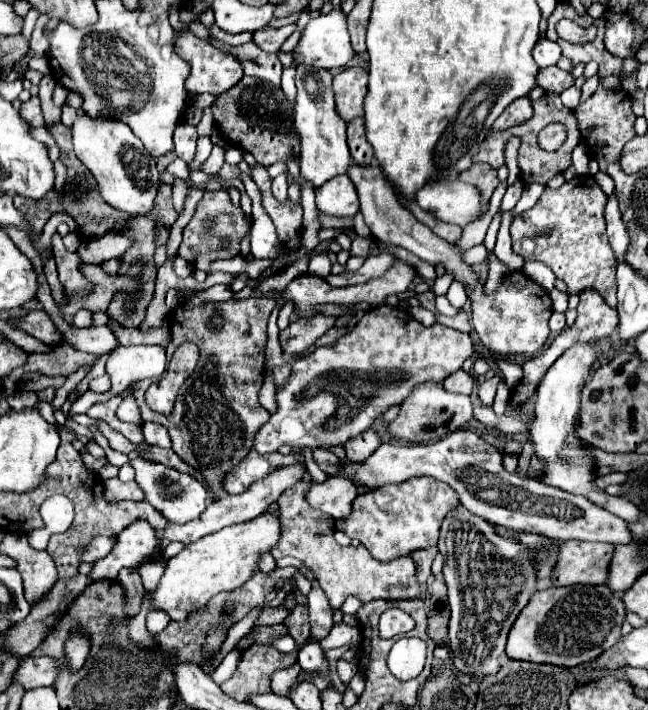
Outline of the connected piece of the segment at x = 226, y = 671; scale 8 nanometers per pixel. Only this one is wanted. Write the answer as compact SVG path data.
M234 649L223 659L221 664L212 673L212 679L217 684L220 685L223 682L230 679L235 673L241 653Z

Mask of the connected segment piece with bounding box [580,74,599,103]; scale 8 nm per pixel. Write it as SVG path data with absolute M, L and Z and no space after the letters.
M595 74L595 76L592 76L591 78L585 81L585 83L582 85L580 103L585 101L596 91L598 84L599 84L599 78L597 74Z

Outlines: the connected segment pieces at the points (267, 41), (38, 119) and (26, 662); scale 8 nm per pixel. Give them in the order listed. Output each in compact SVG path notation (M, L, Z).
M283 26L283 28L263 28L253 32L253 42L263 48L265 52L279 52L281 44L295 32L295 26Z
M37 96L21 104L19 114L31 124L31 126L43 126L43 114L41 114L41 102Z
M27 656L21 658L13 680L19 680L25 686L25 690L31 690L39 686L53 686L57 676L59 676L57 660L49 656L41 656L41 658Z

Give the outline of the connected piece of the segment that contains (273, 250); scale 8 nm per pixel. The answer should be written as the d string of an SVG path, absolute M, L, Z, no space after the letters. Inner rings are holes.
M241 174L241 180L245 184L245 192L253 200L253 226L251 226L251 254L256 259L275 259L282 243L277 238L277 230L267 216L267 210L261 204L261 192L257 184L251 180L251 176Z

